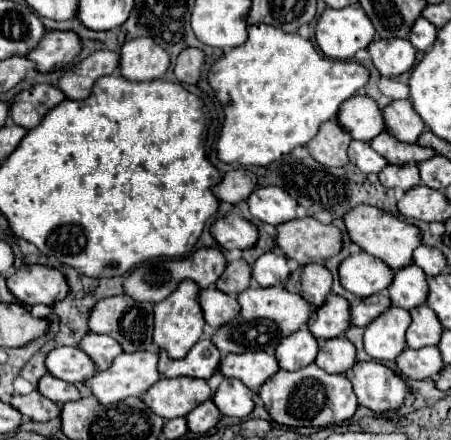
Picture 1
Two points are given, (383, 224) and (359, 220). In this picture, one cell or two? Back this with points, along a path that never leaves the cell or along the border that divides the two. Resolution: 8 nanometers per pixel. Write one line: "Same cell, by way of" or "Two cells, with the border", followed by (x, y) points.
Same cell, by way of (371, 222)

